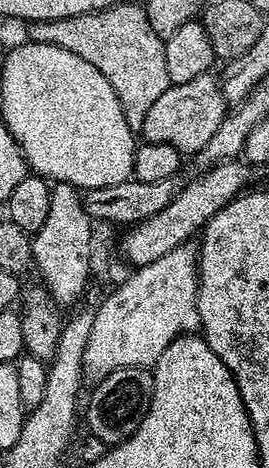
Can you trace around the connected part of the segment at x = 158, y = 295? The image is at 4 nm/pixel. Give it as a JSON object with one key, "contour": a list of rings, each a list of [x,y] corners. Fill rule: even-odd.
{"contour":[[[188,242],[169,250],[157,262],[135,268],[132,276],[120,288],[108,294],[99,310],[94,311],[94,322],[89,332],[89,342],[83,351],[83,378],[87,382],[104,380],[113,370],[122,368],[154,369],[157,358],[178,336],[194,333],[200,327],[199,307],[199,253],[194,243]]]}

